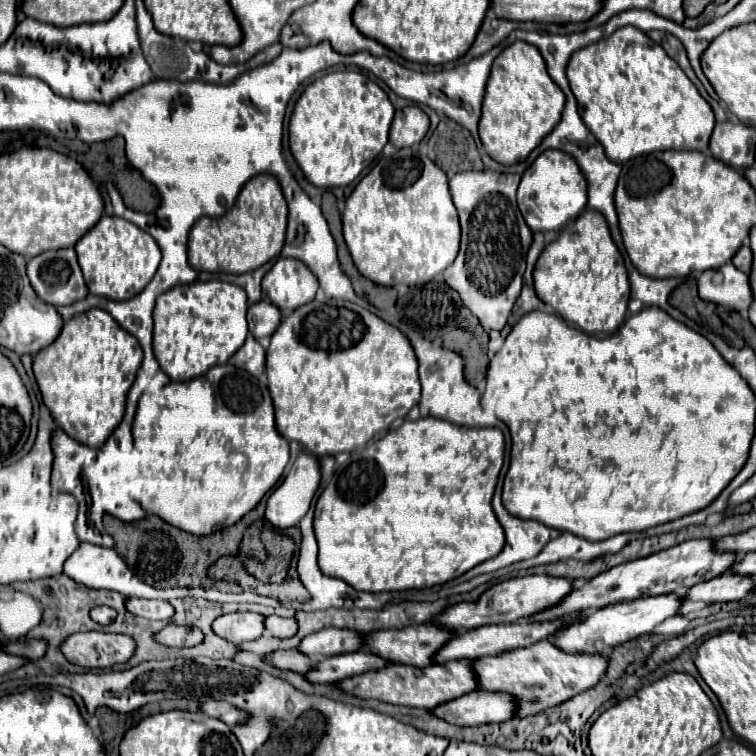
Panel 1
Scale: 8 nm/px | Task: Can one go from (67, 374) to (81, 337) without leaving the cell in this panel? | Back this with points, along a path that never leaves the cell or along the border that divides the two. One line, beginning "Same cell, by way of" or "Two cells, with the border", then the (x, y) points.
Same cell, by way of (67, 362)

